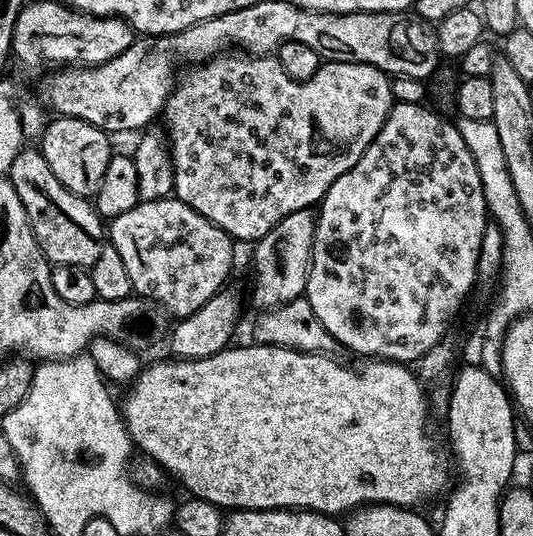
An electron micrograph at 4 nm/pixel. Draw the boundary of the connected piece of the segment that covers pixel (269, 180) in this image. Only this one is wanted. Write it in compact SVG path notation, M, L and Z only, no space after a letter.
M217 54L197 63L187 69L188 73L185 71L177 79L175 88L168 95L168 101L164 103L162 124L166 129L172 153L172 164L176 167L175 199L190 206L198 214L202 214L202 218L206 218L210 223L217 224L223 232L227 232L232 237L233 241L255 242L261 240L271 228L278 226L278 222L282 222L282 218L286 218L286 214L294 214L294 210L311 209L313 206L319 205L324 195L330 190L330 186L334 186L336 179L342 174L346 174L346 170L350 170L354 166L354 162L358 162L358 158L362 158L366 146L370 146L370 142L378 134L378 130L382 130L392 109L394 103L392 80L389 73L382 71L381 68L375 68L369 64L359 64L353 60L334 60L321 63L320 68L310 78L298 81L286 74L286 70L280 65L280 61L275 55L226 55L228 54Z

